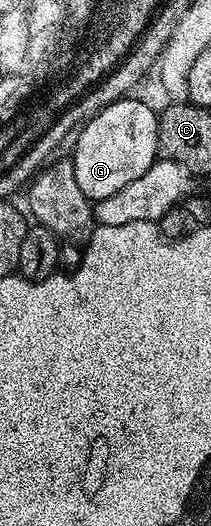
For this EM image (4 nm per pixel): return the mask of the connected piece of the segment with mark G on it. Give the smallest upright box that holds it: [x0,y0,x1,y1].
[70,96,158,200]

